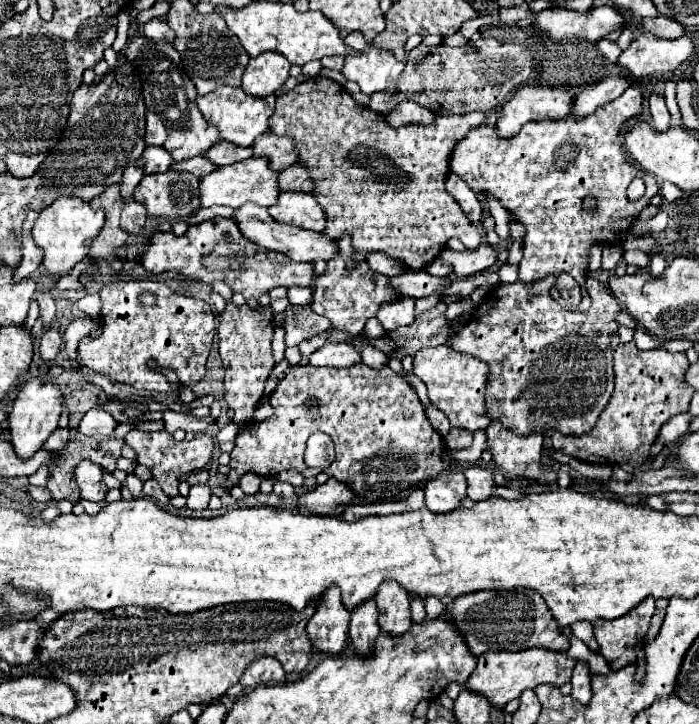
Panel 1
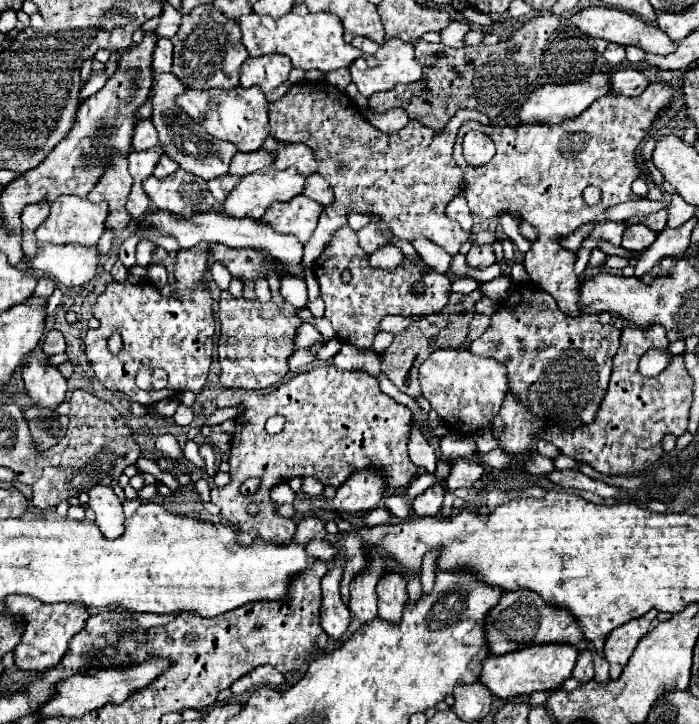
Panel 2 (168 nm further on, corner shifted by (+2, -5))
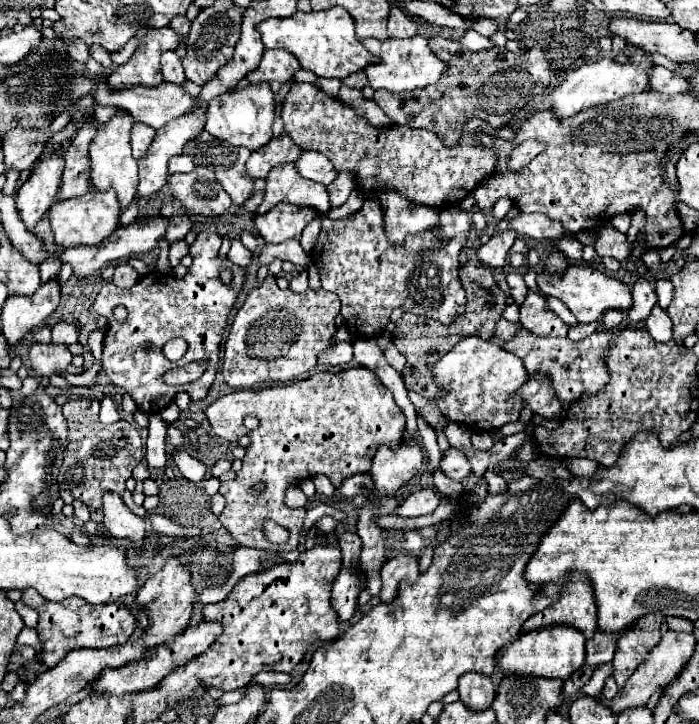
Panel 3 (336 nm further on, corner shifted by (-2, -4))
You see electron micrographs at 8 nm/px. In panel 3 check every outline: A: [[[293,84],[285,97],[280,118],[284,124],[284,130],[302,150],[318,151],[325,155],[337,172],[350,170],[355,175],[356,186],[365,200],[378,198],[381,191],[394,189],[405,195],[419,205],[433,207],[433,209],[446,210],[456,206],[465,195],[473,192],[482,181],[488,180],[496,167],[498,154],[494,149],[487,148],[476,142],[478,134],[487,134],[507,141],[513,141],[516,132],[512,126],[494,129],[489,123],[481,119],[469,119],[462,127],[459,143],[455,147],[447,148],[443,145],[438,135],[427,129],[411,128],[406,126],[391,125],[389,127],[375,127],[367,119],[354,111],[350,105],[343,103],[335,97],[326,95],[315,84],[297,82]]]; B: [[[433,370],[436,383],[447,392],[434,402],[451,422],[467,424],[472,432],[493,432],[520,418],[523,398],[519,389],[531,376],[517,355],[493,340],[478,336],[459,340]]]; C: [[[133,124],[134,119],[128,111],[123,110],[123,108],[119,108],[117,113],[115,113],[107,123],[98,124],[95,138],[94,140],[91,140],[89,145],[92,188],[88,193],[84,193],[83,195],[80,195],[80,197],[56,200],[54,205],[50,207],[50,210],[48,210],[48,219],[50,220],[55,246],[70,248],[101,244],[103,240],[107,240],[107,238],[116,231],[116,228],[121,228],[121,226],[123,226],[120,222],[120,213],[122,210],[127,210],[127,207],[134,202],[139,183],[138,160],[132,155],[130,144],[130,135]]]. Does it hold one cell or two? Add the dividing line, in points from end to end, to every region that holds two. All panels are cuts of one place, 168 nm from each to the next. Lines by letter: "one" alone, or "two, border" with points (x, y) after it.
A: one
B: one
C: two, border (92, 188), (100, 191), (112, 189), (122, 209)

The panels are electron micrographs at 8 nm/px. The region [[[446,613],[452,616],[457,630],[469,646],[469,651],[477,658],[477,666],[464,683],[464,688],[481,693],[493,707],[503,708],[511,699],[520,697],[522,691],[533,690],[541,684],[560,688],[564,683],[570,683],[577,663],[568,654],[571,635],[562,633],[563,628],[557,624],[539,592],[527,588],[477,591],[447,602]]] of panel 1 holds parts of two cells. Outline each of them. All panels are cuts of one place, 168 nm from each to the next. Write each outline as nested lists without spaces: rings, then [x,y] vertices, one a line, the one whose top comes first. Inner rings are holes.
[[[533,589],[482,590],[462,595],[446,603],[446,613],[452,616],[463,635],[469,651],[478,658],[486,651],[517,652],[542,648],[568,652],[571,635],[562,633],[540,593]]]
[[[532,648],[517,652],[486,651],[477,658],[477,666],[473,670],[464,688],[481,693],[493,707],[503,708],[511,699],[520,697],[522,691],[535,689],[541,684],[556,685],[560,688],[570,683],[577,660],[568,652],[551,651],[549,649]]]

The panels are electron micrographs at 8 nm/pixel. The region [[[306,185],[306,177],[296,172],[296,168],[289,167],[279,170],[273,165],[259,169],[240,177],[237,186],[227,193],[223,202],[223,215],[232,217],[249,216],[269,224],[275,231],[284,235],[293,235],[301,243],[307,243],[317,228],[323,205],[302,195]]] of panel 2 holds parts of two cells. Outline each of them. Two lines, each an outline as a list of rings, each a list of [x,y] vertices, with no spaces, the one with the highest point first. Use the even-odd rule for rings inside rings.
[[[273,165],[259,169],[257,172],[249,173],[240,177],[237,186],[227,193],[223,202],[223,215],[232,217],[249,216],[252,219],[259,219],[275,202],[287,202],[302,194],[306,185],[306,177],[296,172],[296,168],[289,167],[286,170],[279,170]]]
[[[298,194],[287,202],[271,204],[261,221],[280,234],[293,235],[301,243],[307,243],[317,228],[323,207],[319,202]]]

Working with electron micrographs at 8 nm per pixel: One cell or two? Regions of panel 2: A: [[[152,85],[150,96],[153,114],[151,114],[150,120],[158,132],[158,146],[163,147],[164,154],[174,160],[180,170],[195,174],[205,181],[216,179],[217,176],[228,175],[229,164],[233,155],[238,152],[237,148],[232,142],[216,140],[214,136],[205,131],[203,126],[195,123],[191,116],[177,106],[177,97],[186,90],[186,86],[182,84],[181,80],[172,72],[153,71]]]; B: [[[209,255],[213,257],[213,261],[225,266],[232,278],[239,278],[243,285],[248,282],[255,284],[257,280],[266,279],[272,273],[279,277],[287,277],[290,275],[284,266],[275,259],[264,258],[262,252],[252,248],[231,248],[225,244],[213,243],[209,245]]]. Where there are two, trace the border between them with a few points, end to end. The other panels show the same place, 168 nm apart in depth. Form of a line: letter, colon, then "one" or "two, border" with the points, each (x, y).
A: one
B: one

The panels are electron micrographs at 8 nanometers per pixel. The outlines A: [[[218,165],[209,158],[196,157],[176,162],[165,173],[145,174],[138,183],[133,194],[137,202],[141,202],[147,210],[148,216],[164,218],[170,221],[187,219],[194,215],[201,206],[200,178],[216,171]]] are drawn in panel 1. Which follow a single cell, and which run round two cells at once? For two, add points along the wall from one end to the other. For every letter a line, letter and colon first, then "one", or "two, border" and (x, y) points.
A: two, border (171, 168), (187, 170), (199, 178)

